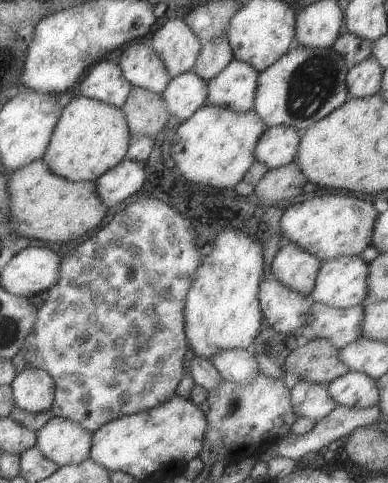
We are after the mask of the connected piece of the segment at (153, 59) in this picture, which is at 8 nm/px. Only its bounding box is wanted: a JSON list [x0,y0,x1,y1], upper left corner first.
[119,42,172,94]

